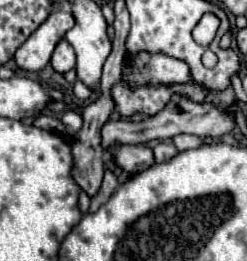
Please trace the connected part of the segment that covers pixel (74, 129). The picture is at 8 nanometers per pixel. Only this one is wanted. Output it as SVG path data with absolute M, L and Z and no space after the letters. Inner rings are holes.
M67 111L61 118L69 136L77 133L83 125L82 116L75 111Z

